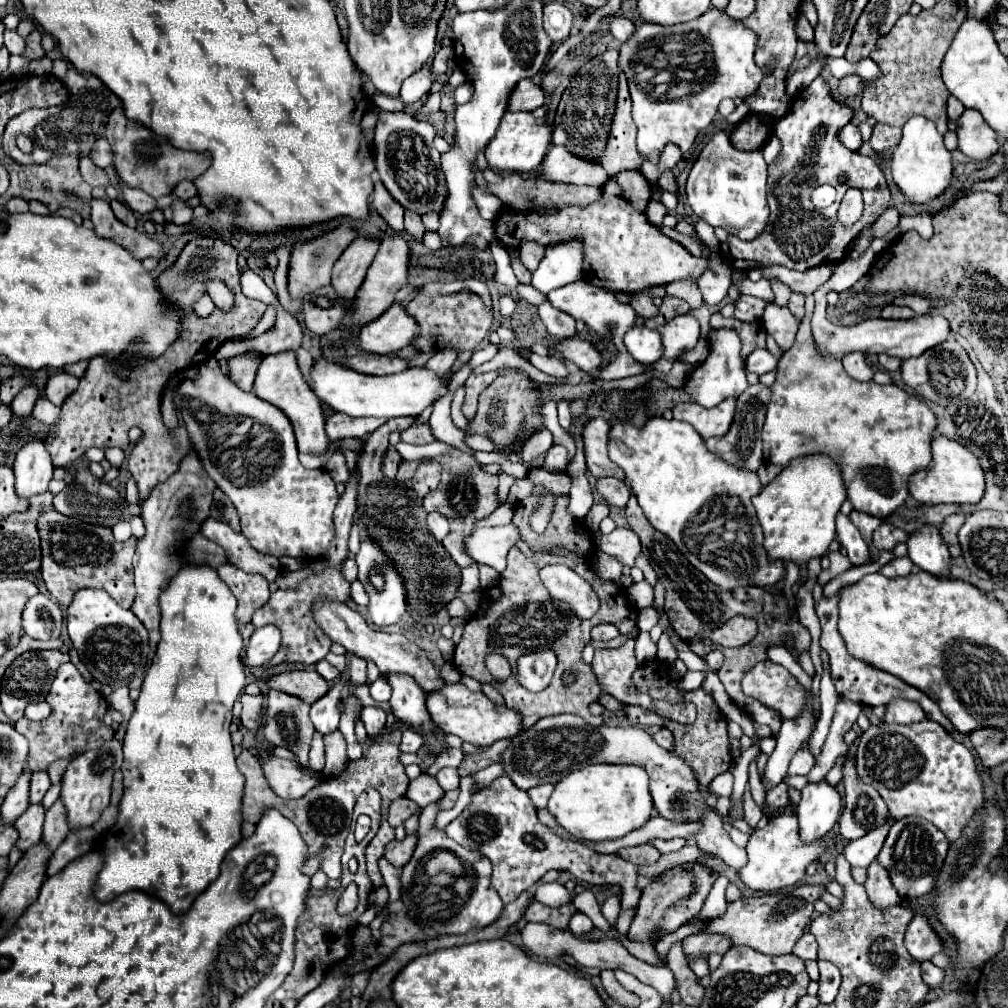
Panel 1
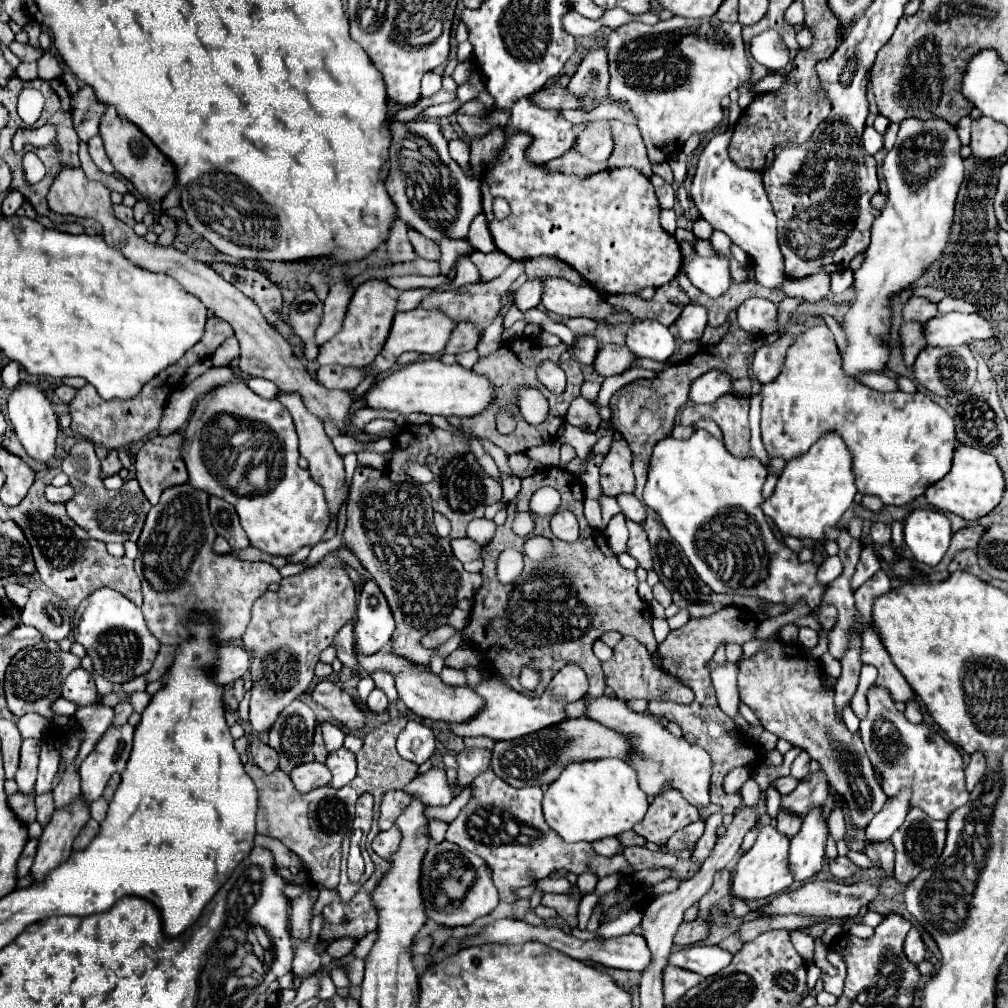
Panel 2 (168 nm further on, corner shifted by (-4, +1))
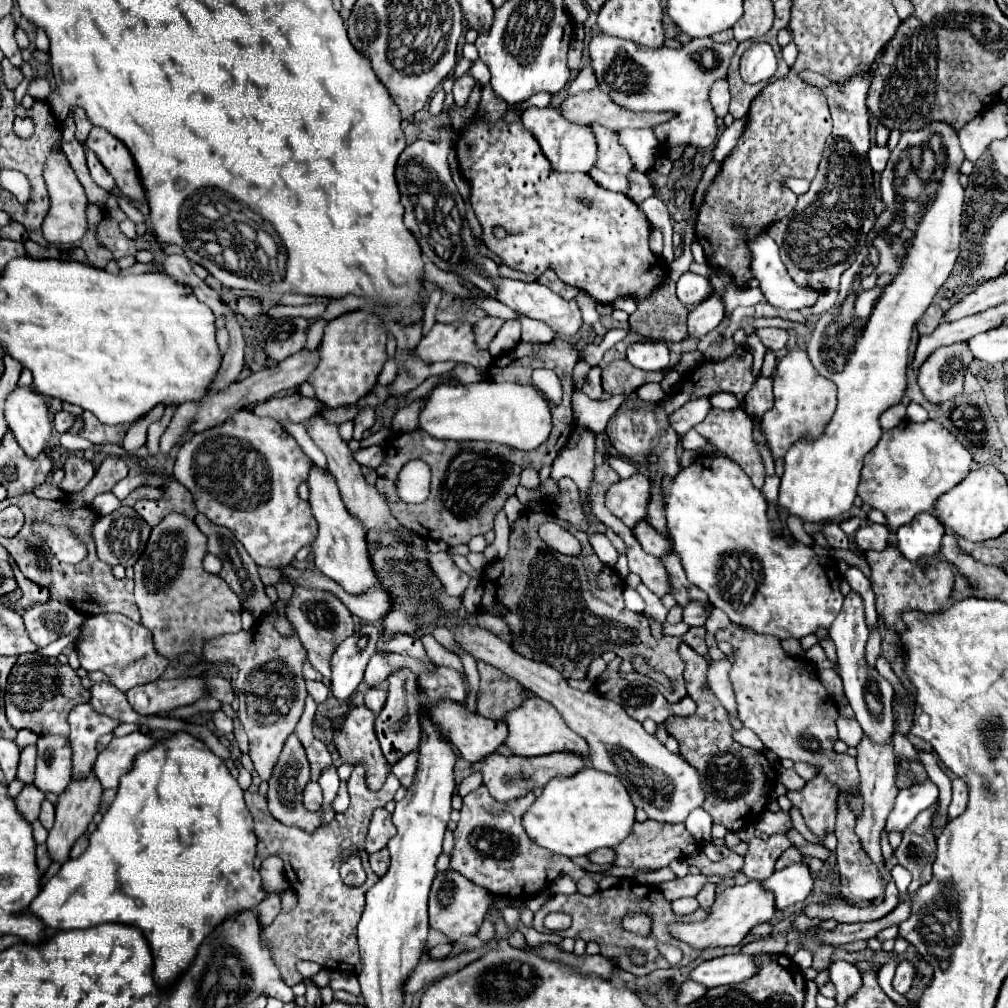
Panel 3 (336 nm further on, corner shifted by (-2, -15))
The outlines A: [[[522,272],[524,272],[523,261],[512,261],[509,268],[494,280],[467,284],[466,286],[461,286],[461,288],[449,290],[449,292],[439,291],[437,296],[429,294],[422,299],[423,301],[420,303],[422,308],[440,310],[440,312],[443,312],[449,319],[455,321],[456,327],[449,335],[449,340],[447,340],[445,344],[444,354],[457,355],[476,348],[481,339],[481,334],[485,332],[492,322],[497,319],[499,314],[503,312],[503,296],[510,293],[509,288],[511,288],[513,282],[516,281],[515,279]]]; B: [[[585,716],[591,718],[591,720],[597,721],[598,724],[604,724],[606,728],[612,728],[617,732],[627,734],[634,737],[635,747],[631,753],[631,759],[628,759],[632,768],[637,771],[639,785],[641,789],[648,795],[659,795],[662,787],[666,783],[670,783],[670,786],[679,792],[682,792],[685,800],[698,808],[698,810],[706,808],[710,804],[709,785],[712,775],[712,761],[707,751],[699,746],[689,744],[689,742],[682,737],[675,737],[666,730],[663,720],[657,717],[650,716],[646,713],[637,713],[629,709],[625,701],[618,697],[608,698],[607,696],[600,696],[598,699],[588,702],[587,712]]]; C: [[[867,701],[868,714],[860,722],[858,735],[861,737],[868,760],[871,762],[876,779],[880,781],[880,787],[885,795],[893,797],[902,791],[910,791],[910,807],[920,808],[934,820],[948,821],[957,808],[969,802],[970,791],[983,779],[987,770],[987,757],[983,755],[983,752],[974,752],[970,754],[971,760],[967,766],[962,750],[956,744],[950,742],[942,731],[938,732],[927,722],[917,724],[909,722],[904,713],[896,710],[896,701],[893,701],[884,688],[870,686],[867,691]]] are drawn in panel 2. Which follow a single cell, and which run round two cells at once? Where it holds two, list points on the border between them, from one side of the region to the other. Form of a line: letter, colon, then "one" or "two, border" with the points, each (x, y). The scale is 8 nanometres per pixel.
A: two, border (456, 325), (460, 322), (469, 322), (481, 333)
B: one
C: two, border (966, 765), (964, 768), (965, 784), (970, 790)

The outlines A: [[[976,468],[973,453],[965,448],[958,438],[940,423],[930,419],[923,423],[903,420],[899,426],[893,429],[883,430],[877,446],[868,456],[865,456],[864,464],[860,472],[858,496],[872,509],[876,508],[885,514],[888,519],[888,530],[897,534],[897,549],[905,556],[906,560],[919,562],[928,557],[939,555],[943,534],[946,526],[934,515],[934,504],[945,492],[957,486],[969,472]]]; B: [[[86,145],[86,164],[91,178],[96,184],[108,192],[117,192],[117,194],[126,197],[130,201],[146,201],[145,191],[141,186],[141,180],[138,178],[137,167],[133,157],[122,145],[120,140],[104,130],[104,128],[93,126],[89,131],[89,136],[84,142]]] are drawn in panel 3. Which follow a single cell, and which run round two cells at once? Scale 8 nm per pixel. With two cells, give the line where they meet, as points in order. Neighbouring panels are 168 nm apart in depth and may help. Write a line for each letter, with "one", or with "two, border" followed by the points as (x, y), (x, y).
A: two, border (932, 512), (928, 510), (919, 512), (908, 523), (901, 525), (896, 532)
B: two, border (86, 149), (90, 149), (95, 154), (113, 178), (116, 189)

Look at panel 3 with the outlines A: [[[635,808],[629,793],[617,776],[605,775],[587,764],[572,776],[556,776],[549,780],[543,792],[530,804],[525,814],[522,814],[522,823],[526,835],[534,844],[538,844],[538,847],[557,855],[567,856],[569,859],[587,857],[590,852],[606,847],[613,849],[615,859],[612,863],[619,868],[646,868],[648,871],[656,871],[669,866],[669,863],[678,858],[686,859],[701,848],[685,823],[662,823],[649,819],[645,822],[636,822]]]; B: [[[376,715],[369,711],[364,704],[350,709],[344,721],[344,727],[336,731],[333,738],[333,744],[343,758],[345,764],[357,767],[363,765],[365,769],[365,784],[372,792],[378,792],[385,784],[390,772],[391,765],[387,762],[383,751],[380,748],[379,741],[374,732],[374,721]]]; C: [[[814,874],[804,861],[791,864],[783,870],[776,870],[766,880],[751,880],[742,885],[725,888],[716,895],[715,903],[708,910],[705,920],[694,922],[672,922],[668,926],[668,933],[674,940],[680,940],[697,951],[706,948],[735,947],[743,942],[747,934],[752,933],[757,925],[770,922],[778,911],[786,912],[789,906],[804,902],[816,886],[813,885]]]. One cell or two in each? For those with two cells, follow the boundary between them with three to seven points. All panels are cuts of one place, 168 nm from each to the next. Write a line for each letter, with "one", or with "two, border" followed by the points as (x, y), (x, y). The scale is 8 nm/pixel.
A: two, border (635, 821), (627, 835), (611, 848)
B: one
C: two, border (760, 882), (761, 887), (773, 896), (773, 905), (778, 910)

